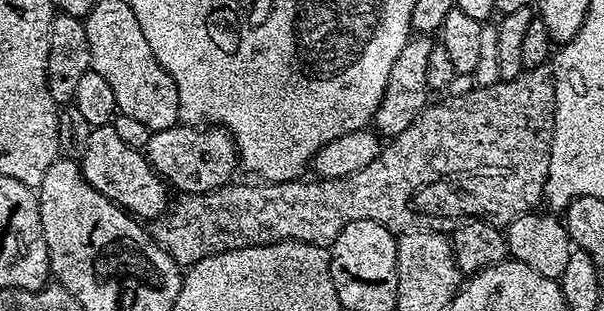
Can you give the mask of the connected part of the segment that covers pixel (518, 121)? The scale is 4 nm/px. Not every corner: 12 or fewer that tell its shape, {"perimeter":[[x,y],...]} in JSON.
{"perimeter":[[547,68],[432,101],[344,178],[184,194],[181,268],[353,220],[506,228],[549,176]]}

